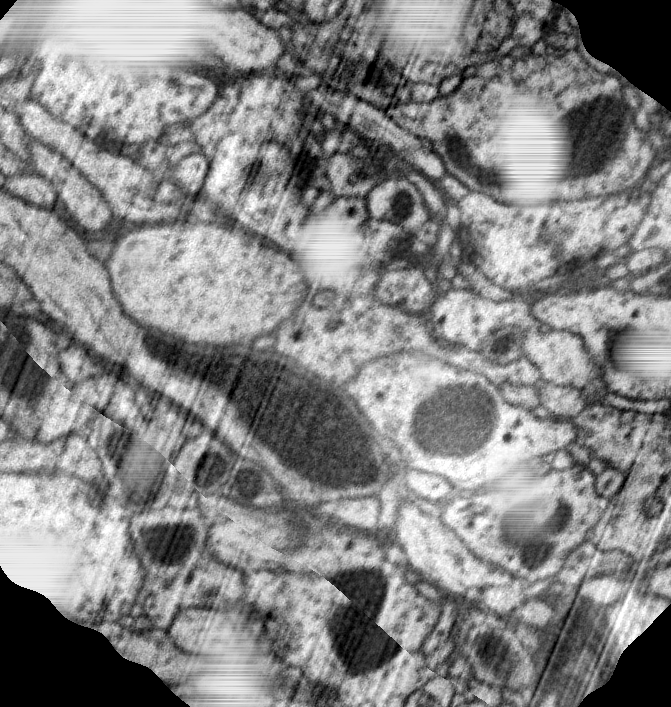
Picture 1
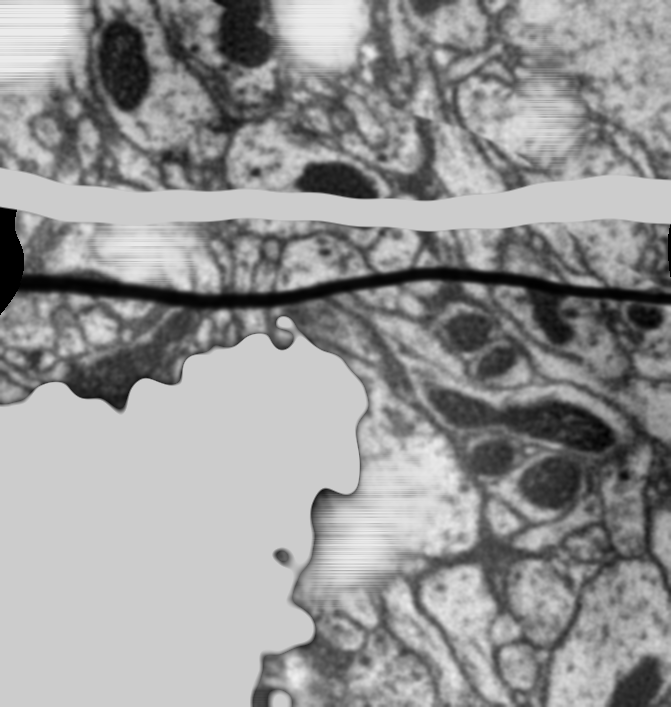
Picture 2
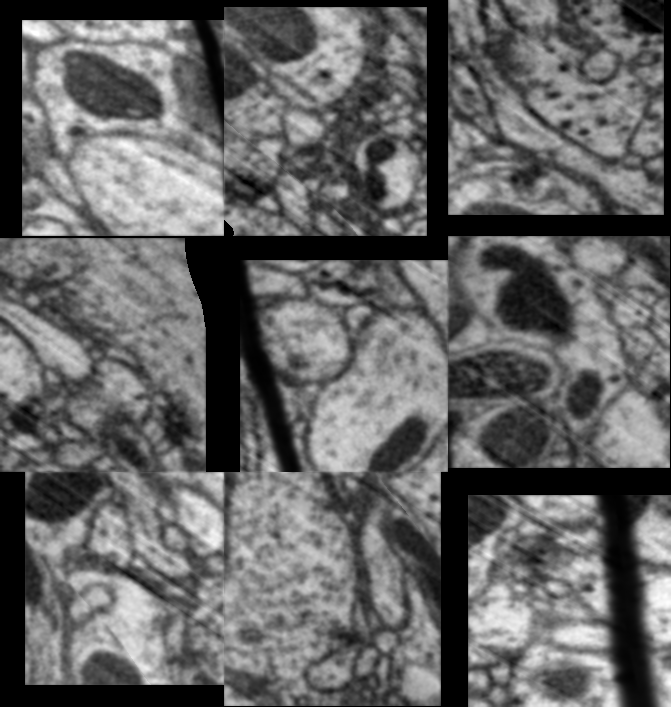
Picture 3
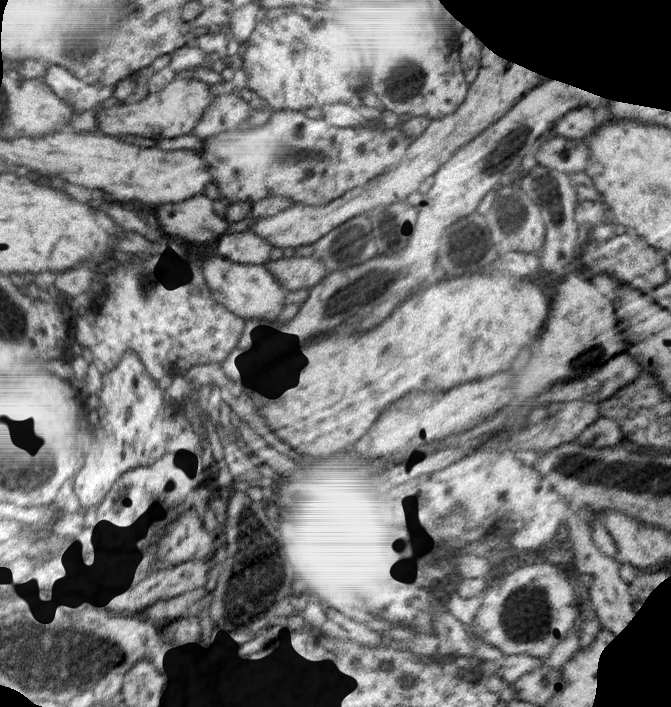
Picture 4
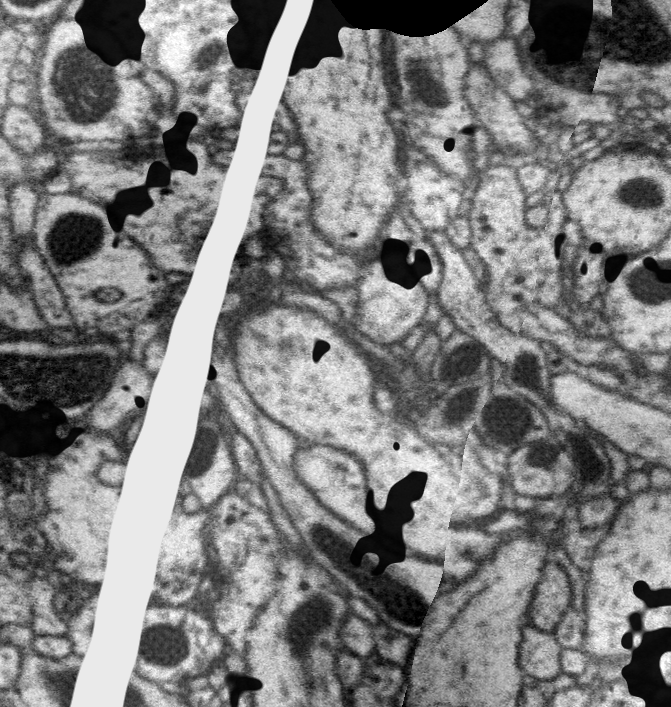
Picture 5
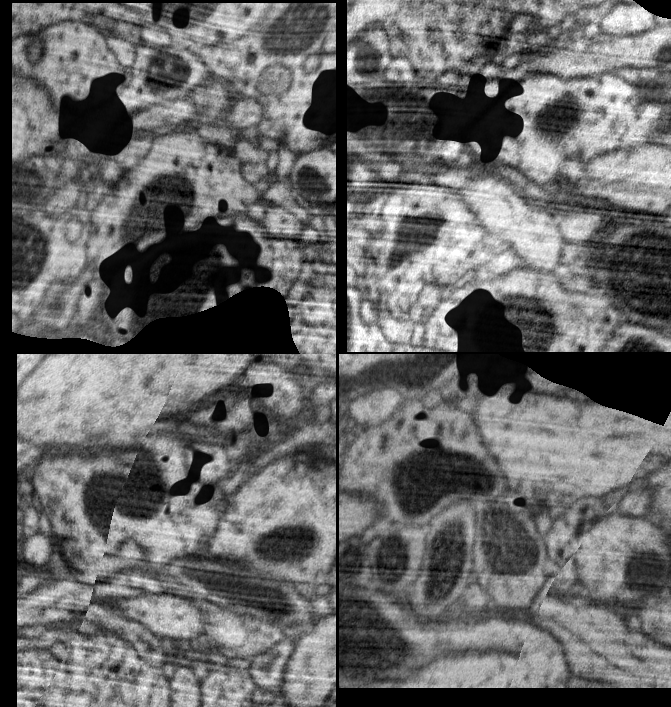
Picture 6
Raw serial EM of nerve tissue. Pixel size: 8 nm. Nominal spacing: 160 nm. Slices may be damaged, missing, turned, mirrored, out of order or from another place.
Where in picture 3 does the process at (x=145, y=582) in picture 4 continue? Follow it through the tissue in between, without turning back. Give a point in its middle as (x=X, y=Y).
(x=305, y=131)

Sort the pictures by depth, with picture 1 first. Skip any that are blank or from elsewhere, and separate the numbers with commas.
1, 6, 3, 2, 4, 5

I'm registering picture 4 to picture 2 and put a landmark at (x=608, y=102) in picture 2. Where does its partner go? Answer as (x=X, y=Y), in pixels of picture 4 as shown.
(x=218, y=7)

